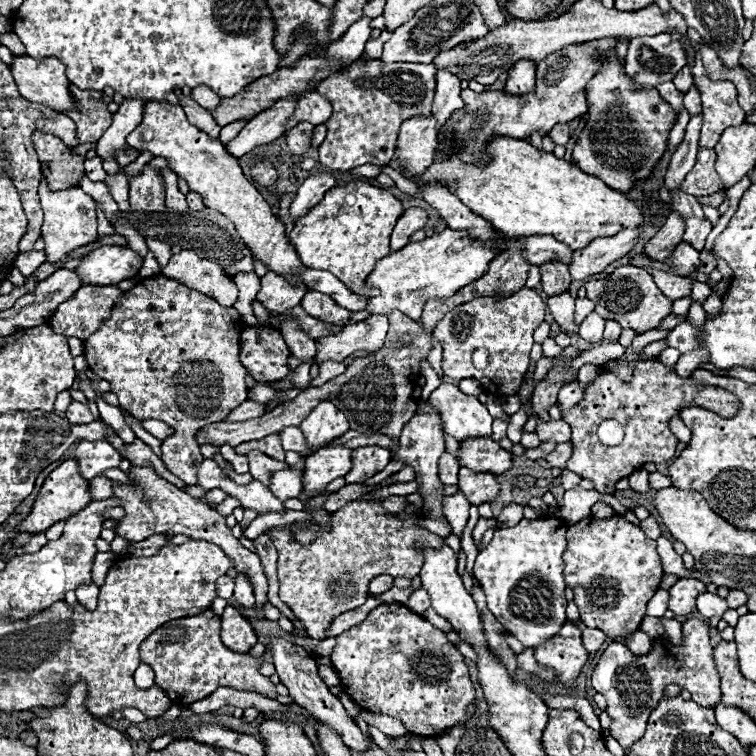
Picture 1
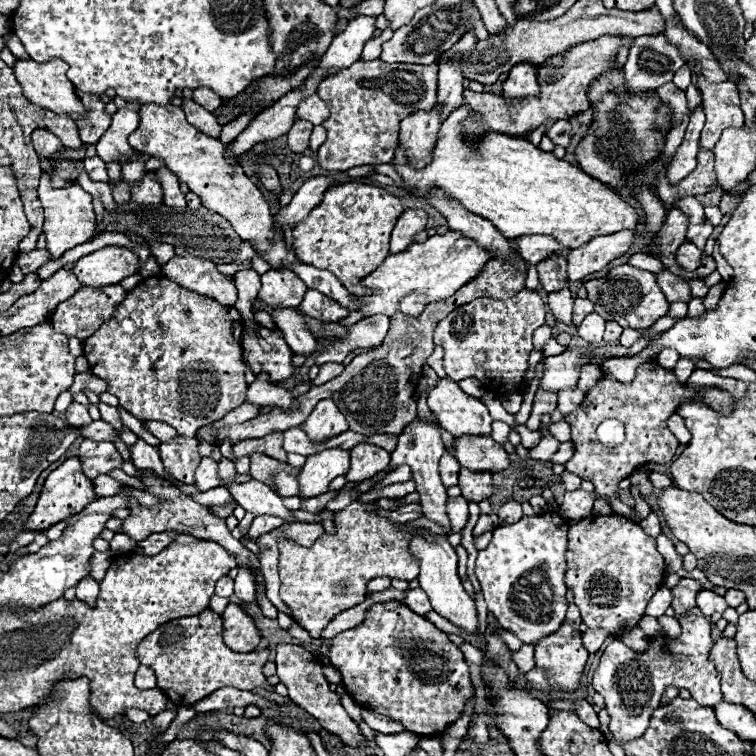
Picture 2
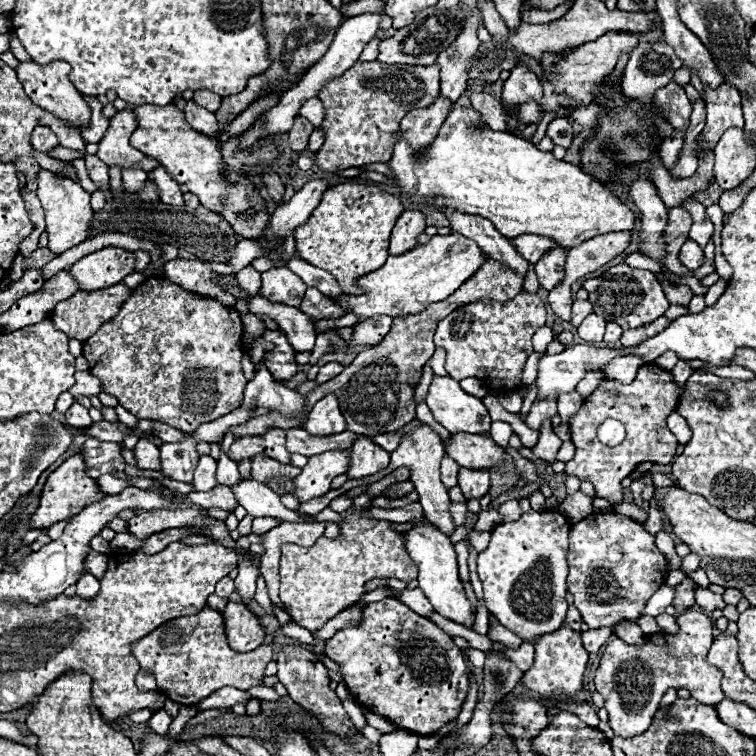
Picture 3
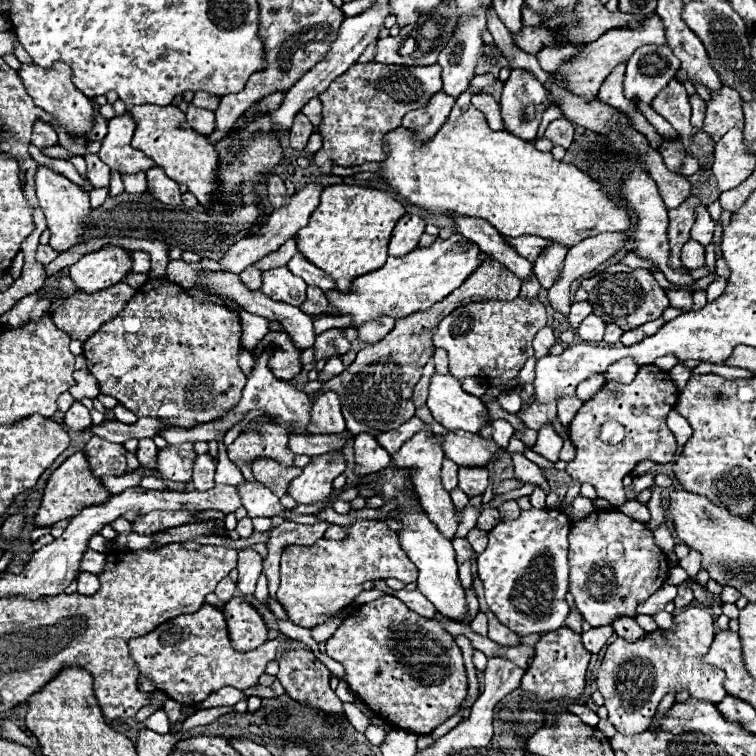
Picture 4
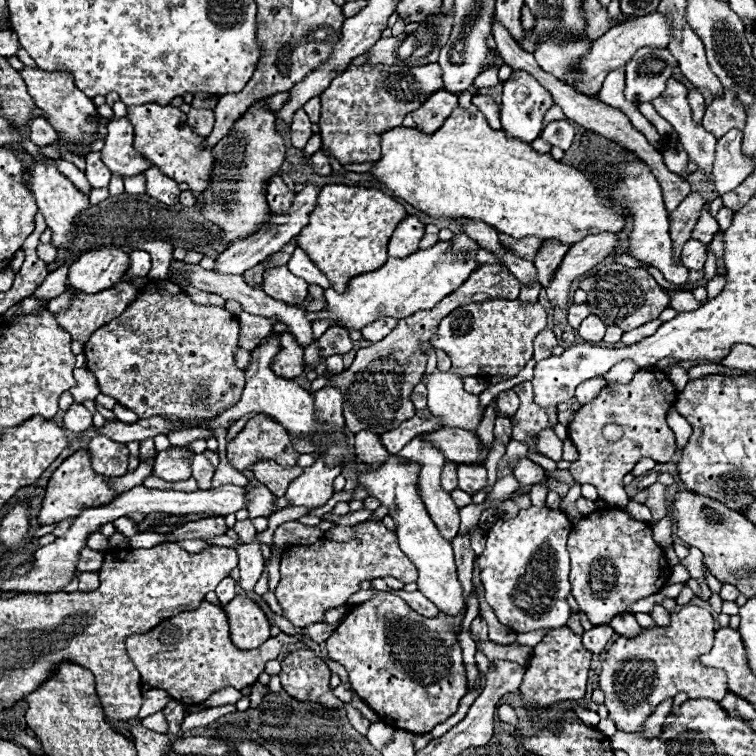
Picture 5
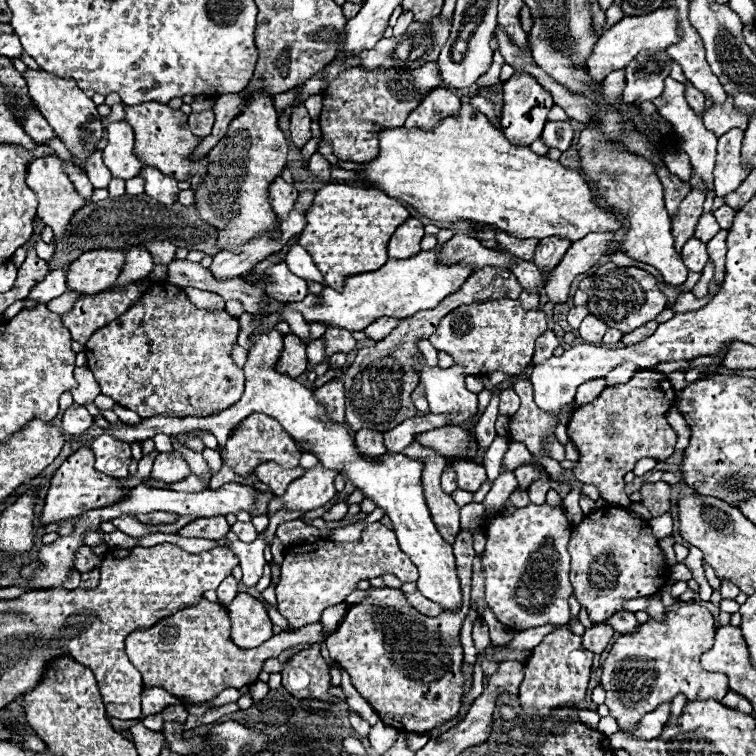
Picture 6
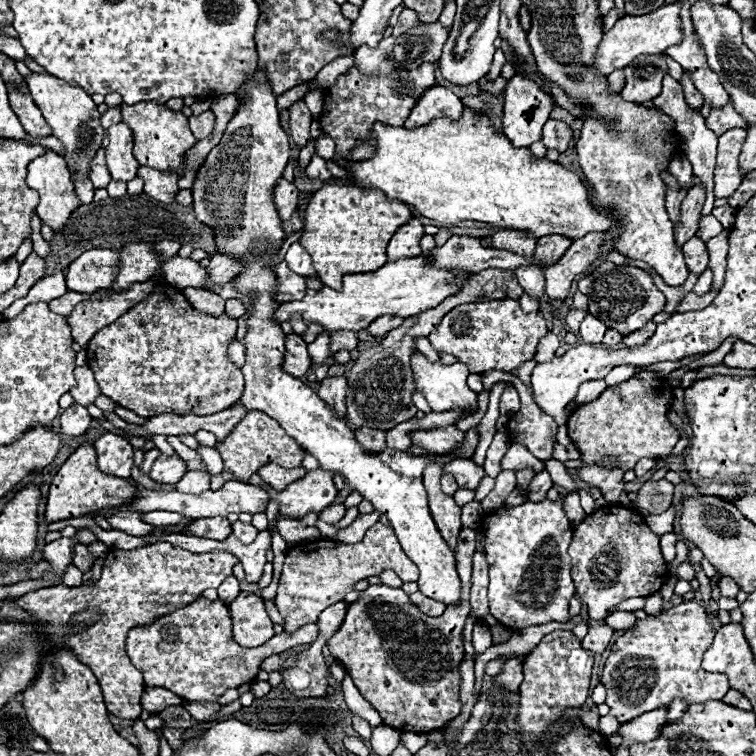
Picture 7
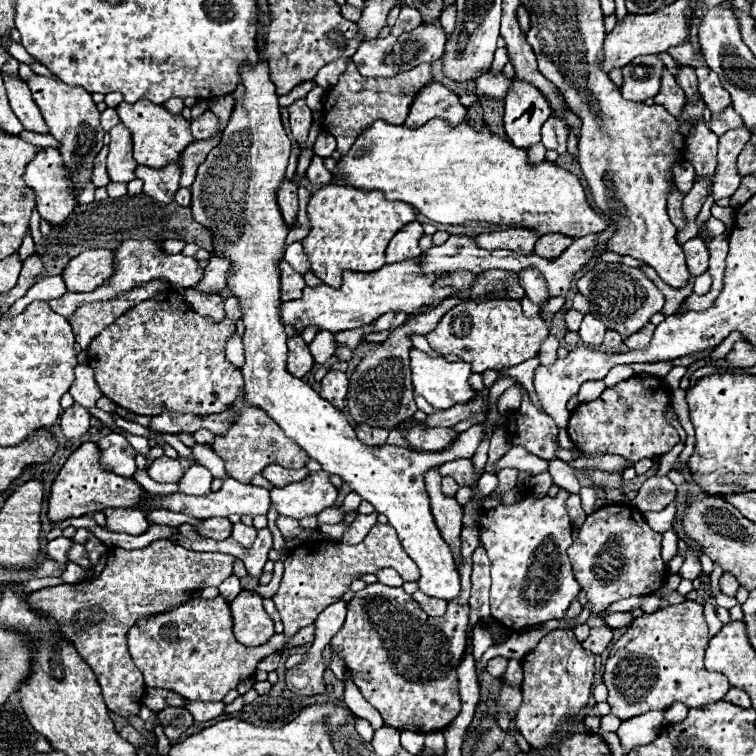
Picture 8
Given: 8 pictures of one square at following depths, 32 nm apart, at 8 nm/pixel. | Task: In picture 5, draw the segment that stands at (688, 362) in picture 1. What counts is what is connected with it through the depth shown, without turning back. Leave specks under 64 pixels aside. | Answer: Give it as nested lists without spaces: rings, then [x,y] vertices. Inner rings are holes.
[[[674,368],[674,370],[668,374],[668,378],[670,378],[670,382],[674,384],[674,388],[680,392],[680,390],[686,386],[686,382],[688,382],[688,370],[684,370],[684,368]]]

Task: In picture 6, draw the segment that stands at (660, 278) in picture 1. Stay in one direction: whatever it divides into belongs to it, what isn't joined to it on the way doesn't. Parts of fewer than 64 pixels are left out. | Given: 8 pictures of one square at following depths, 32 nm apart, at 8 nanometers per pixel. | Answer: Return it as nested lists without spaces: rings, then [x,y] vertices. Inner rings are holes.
[[[692,292],[688,294],[682,294],[676,304],[674,304],[674,312],[690,312],[690,310],[700,310],[704,308],[708,302],[712,300],[712,296],[704,296],[704,298],[696,298]]]

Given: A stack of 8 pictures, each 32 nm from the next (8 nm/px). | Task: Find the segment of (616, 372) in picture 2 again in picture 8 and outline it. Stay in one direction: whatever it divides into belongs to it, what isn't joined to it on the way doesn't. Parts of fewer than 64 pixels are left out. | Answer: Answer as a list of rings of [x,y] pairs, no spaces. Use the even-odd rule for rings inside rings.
[[[614,366],[610,370],[610,374],[604,378],[604,384],[606,384],[606,388],[612,388],[618,382],[624,382],[624,380],[628,380],[632,376],[634,376],[634,370],[630,366]]]

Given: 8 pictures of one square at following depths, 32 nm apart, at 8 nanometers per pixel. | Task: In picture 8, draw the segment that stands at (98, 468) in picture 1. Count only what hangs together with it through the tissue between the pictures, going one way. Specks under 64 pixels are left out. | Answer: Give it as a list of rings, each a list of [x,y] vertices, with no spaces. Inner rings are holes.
[[[108,434],[106,438],[98,440],[102,452],[102,464],[110,472],[118,476],[132,476],[136,472],[136,450],[122,434]]]

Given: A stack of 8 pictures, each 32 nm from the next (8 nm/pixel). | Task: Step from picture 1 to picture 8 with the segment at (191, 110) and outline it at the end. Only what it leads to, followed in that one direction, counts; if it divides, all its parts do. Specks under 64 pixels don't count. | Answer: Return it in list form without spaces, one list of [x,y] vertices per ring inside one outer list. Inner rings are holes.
[[[206,110],[198,120],[190,120],[190,126],[192,126],[192,136],[196,140],[206,140],[210,136],[220,134],[220,120],[210,110]]]

